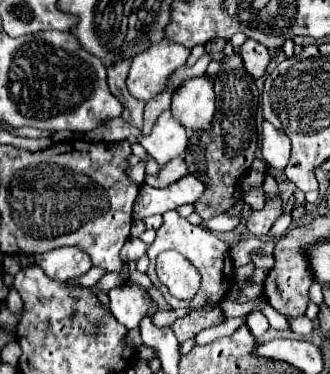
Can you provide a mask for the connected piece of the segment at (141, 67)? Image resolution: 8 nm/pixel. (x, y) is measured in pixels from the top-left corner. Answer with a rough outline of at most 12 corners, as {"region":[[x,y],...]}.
{"region":[[170,39],[150,43],[130,65],[130,93],[142,101],[166,87],[190,51]]}

